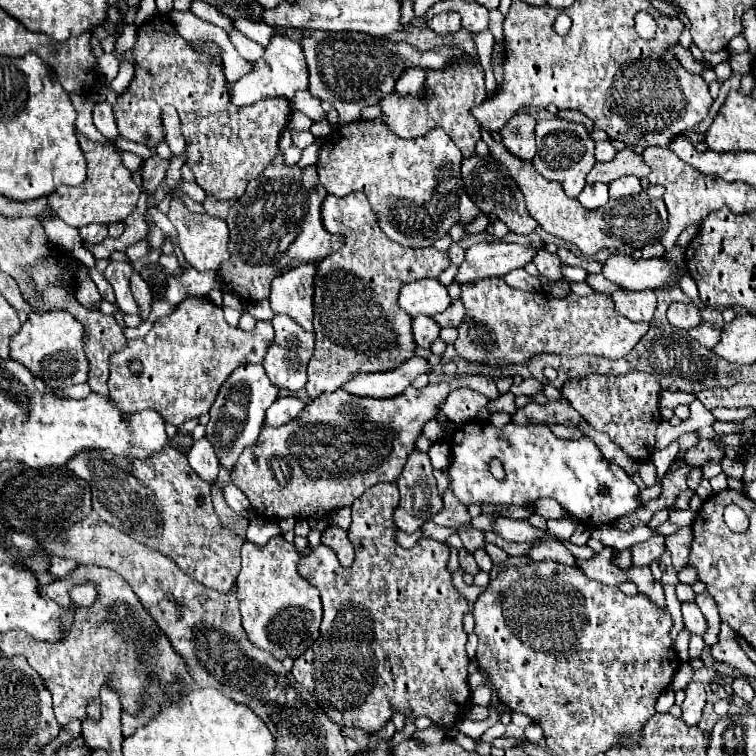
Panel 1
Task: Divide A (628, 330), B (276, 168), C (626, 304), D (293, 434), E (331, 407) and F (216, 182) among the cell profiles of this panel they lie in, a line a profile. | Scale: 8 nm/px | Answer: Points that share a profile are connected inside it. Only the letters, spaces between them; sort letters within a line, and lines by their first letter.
A
B
C
D E
F

